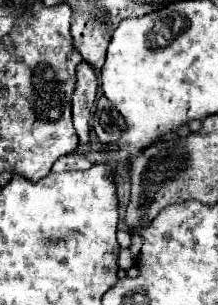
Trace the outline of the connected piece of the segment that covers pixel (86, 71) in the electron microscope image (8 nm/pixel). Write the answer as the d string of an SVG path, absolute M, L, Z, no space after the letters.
M82 61L76 69L76 91L72 97L72 117L74 117L74 129L76 135L80 139L80 145L88 145L90 143L90 109L96 101L96 75L92 71L92 67Z

